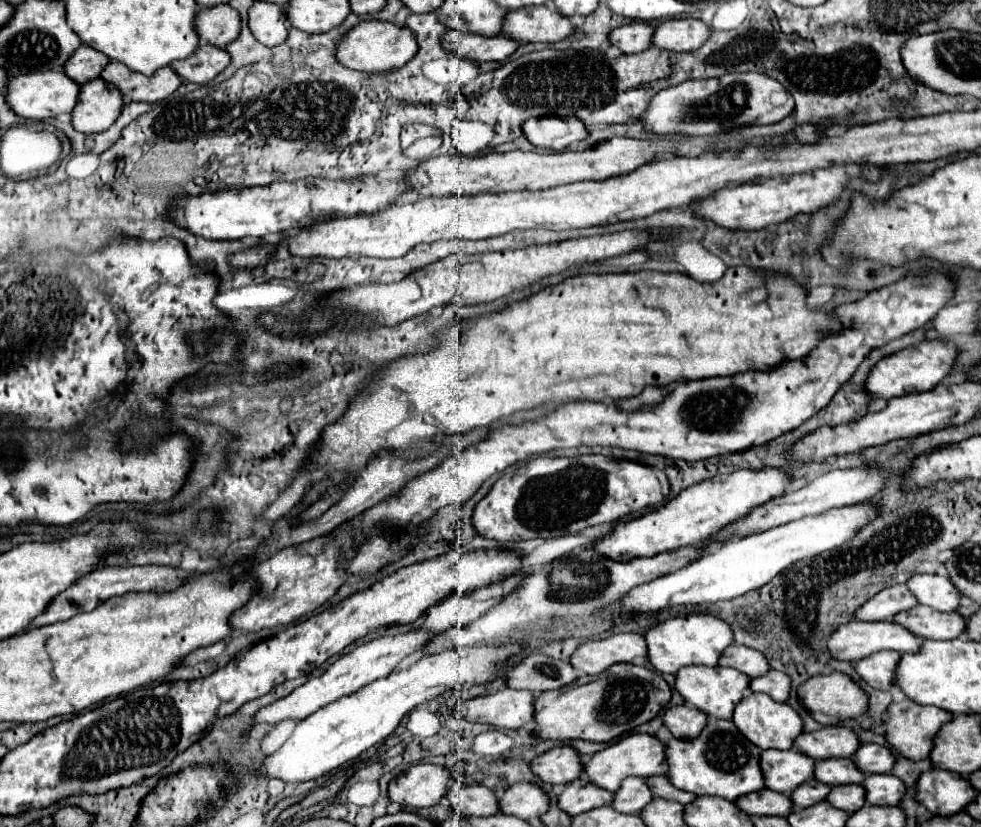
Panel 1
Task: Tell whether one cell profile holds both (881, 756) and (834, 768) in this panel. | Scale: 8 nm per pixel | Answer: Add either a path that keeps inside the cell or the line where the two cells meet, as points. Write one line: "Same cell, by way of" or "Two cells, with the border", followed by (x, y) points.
Two cells, with the border (853, 757), (856, 766), (860, 767), (861, 771), (863, 773), (866, 773), (867, 775)

